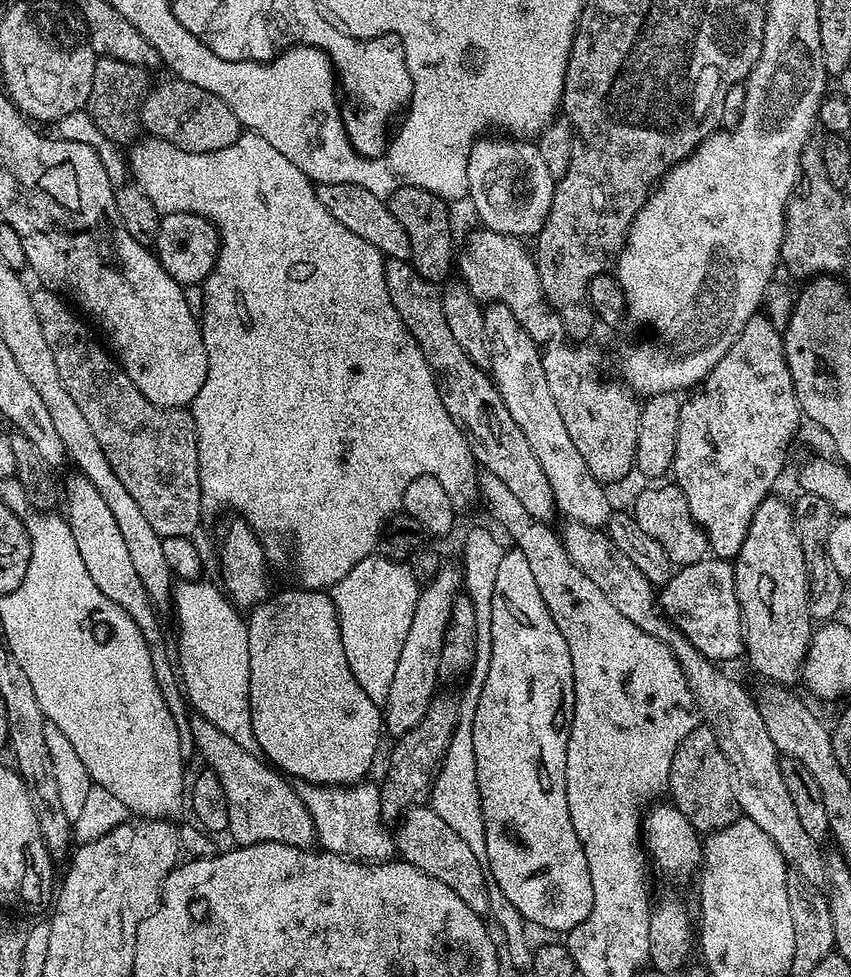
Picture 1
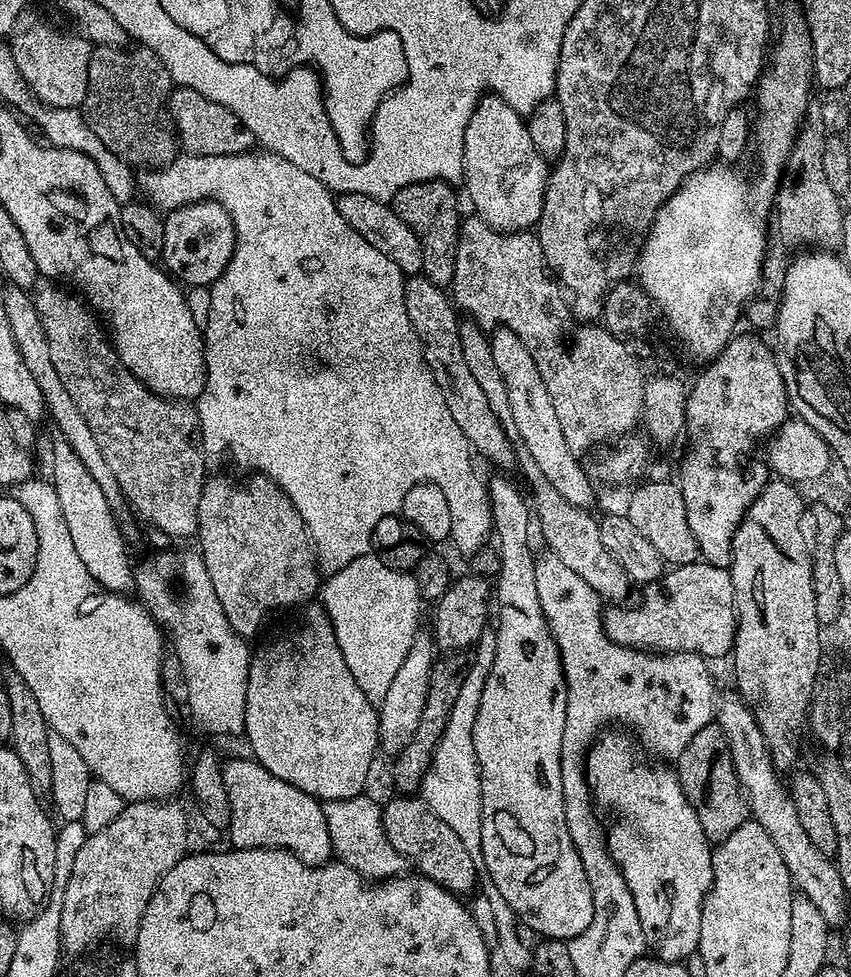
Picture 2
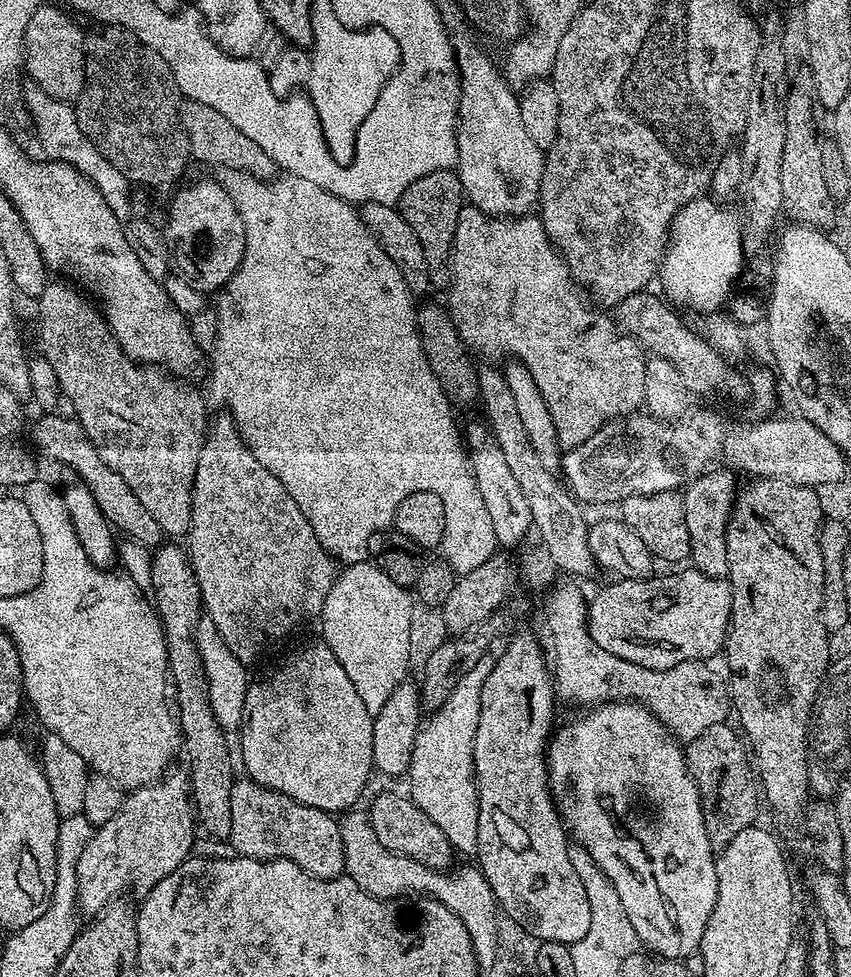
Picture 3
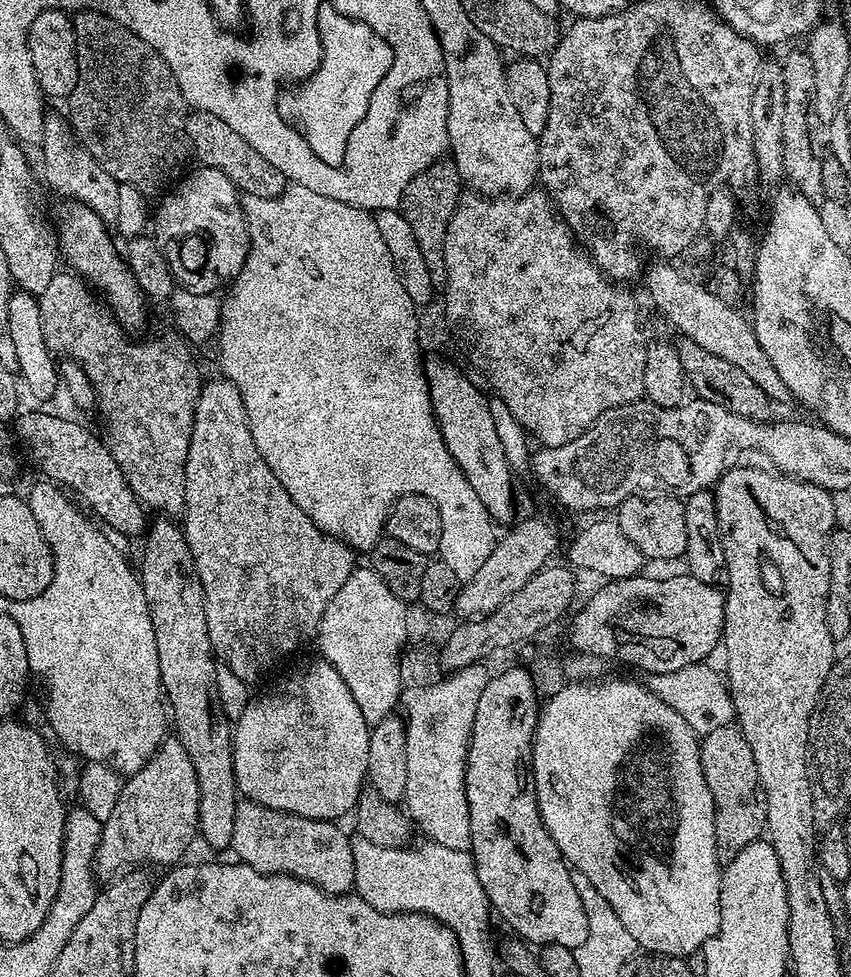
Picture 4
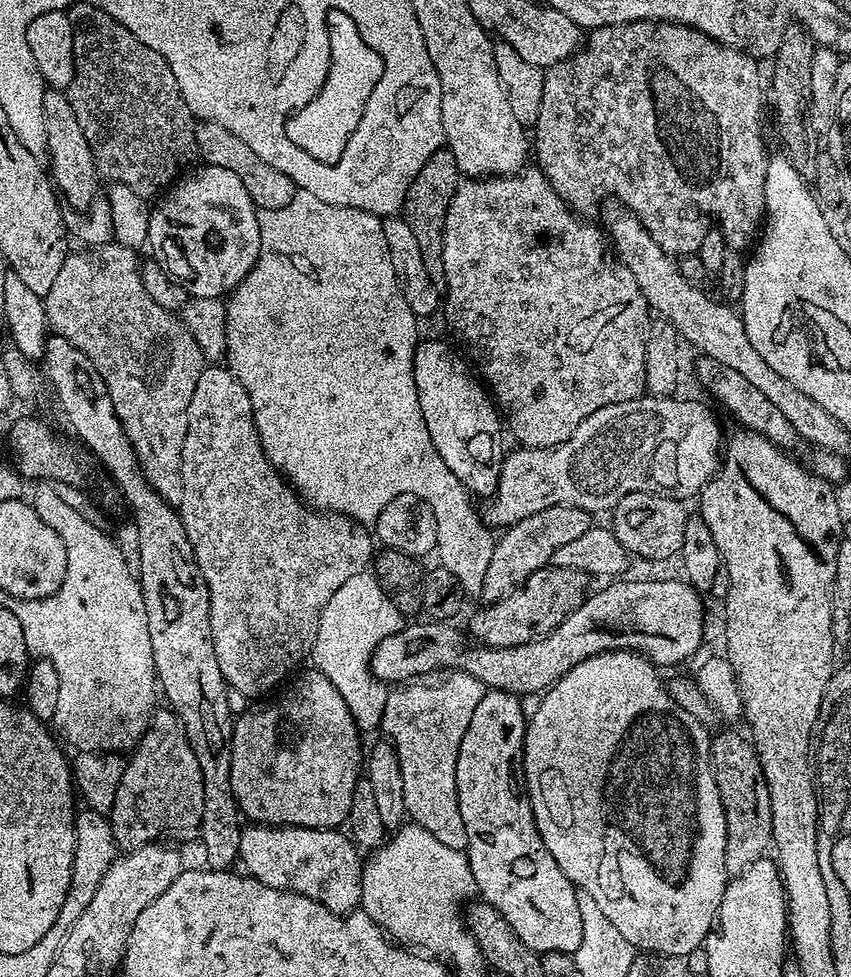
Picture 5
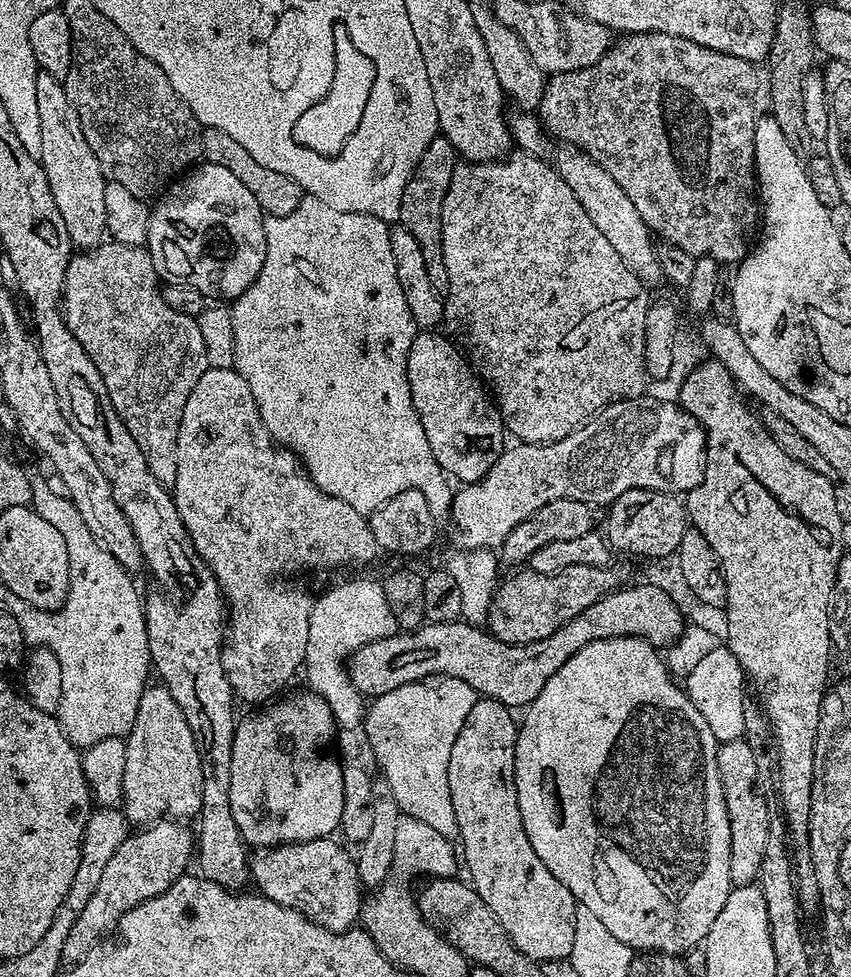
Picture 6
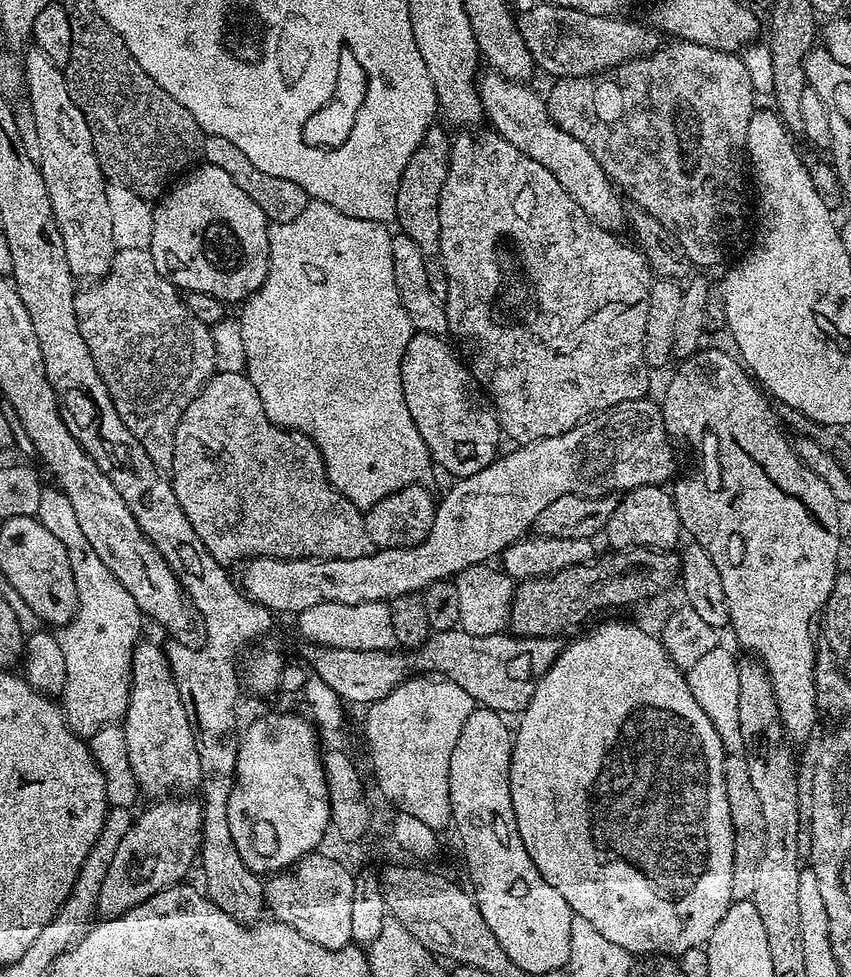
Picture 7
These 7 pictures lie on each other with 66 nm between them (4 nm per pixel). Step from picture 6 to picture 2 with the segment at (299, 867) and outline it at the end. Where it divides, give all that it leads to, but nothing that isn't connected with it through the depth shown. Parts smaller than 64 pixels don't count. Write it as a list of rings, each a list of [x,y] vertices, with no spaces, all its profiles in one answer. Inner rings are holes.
[[[255,758],[248,760],[223,761],[222,778],[226,782],[226,798],[230,802],[230,822],[226,835],[232,839],[232,848],[281,848],[292,852],[302,862],[315,868],[327,864],[334,853],[330,842],[330,830],[326,827],[324,804],[310,794],[298,790],[298,786],[290,786],[290,782],[282,782],[282,778],[274,778]]]

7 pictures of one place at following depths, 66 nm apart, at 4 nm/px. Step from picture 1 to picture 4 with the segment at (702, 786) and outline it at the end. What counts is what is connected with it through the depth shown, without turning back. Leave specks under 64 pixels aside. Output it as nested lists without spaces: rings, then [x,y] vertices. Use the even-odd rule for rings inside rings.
[[[732,724],[703,733],[700,761],[706,786],[710,786],[710,794],[714,794],[716,857],[721,865],[729,864],[750,842],[761,839],[766,832],[766,798],[760,791],[758,766],[754,766],[754,753],[746,738],[739,727]]]

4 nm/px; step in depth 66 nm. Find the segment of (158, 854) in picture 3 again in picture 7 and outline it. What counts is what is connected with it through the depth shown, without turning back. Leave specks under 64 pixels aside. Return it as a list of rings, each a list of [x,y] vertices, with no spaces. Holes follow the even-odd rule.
[[[141,642],[137,644],[132,655],[132,689],[130,702],[122,721],[126,734],[126,750],[130,750],[130,768],[134,770],[134,778],[141,793],[148,798],[180,798],[192,794],[199,789],[202,778],[202,762],[198,762],[196,735],[192,729],[190,718],[182,706],[182,694],[178,694],[178,686],[174,674],[170,670],[167,651],[156,644]]]

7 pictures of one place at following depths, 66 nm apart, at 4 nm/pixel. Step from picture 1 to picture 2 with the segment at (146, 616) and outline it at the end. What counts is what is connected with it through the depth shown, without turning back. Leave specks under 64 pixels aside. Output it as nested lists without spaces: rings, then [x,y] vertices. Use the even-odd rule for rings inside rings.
[[[55,439],[52,446],[52,476],[50,482],[61,503],[65,515],[66,526],[69,527],[70,538],[73,539],[74,550],[81,558],[83,566],[108,592],[129,593],[134,587],[134,566],[128,554],[128,542],[117,522],[115,509],[109,506],[98,482],[90,475],[90,470],[83,465],[68,442]]]

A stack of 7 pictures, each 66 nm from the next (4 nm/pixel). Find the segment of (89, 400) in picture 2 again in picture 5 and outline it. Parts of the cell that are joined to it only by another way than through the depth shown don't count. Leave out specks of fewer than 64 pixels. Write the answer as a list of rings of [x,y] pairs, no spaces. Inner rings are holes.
[[[117,242],[103,245],[102,252],[108,256],[120,256],[120,264],[116,260],[103,260],[100,256],[91,256],[88,252],[73,251],[62,262],[62,270],[54,286],[43,296],[45,316],[51,335],[66,338],[98,370],[102,382],[106,382],[106,390],[110,394],[110,402],[114,406],[114,414],[122,422],[126,434],[140,463],[146,482],[156,493],[169,504],[179,505],[182,498],[182,442],[186,442],[188,429],[188,407],[190,398],[198,386],[198,378],[204,372],[206,361],[198,342],[190,334],[183,320],[175,312],[162,310],[150,294],[146,294],[146,286],[140,277],[141,257],[137,249],[128,248]]]

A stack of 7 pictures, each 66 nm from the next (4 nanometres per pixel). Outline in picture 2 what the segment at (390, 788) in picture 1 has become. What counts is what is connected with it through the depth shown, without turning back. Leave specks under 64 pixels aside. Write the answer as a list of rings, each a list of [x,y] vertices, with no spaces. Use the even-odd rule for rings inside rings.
[[[467,651],[449,652],[441,655],[433,663],[430,670],[430,690],[426,694],[426,710],[422,710],[422,722],[418,722],[418,730],[413,740],[395,755],[392,764],[392,780],[396,783],[396,792],[412,794],[424,781],[426,770],[432,764],[432,754],[436,750],[436,743],[440,735],[446,730],[446,722],[454,702],[458,702],[458,694],[462,694],[462,682],[466,682],[470,667],[470,656]]]

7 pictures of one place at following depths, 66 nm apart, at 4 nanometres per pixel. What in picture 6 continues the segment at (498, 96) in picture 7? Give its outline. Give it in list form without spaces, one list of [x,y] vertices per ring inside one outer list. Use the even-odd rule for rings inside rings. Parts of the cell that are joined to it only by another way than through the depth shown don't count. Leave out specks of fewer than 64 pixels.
[[[516,110],[507,117],[508,129],[511,132],[511,143],[519,149],[521,153],[529,156],[537,156],[539,160],[550,161],[556,173],[563,178],[566,186],[578,198],[582,210],[590,214],[590,222],[598,226],[598,231],[610,242],[610,247],[618,253],[618,258],[634,270],[634,274],[645,286],[653,286],[662,280],[659,259],[656,256],[656,247],[654,243],[654,233],[642,222],[638,214],[638,206],[630,202],[626,190],[614,182],[612,174],[602,166],[598,166],[592,158],[582,151],[581,148],[573,148],[571,144],[561,143],[554,147],[553,141],[544,130],[544,125],[540,123],[539,115],[532,110]]]

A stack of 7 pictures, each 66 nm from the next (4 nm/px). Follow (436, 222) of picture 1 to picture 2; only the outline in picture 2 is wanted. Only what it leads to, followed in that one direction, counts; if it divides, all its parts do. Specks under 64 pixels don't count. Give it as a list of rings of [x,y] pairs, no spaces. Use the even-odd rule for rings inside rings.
[[[418,180],[410,186],[397,188],[390,197],[392,209],[414,230],[420,239],[424,255],[424,270],[422,275],[440,288],[447,289],[454,278],[454,258],[460,241],[460,200],[451,183],[446,180]]]

